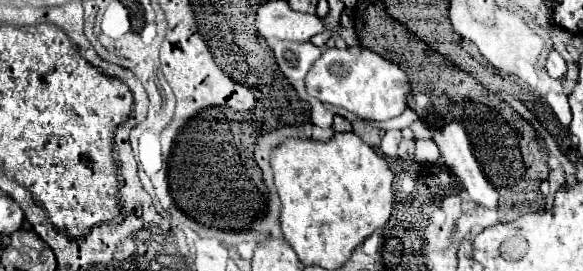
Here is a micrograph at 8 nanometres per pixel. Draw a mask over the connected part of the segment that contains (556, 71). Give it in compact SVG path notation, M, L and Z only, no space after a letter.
M550 52L548 62L546 62L546 70L548 70L548 74L552 78L562 80L566 76L566 62L564 62L564 58L558 52Z

